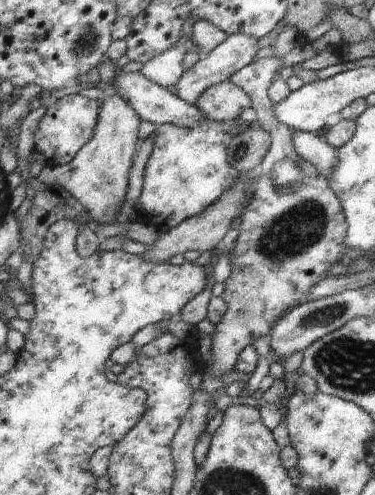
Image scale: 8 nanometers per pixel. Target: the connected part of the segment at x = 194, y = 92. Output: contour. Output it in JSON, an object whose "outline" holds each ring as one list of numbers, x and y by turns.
{"outline":[[237,33,228,35,224,41,220,42,207,55,201,56,200,60,194,66,184,72,181,80,177,83,177,95,184,101,196,106,198,98,207,89,230,80,235,73,252,64,256,53,258,53,258,49,258,38]]}

